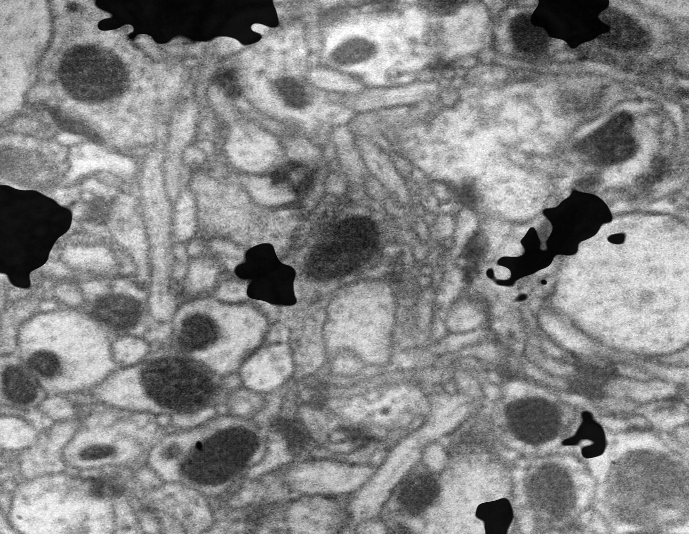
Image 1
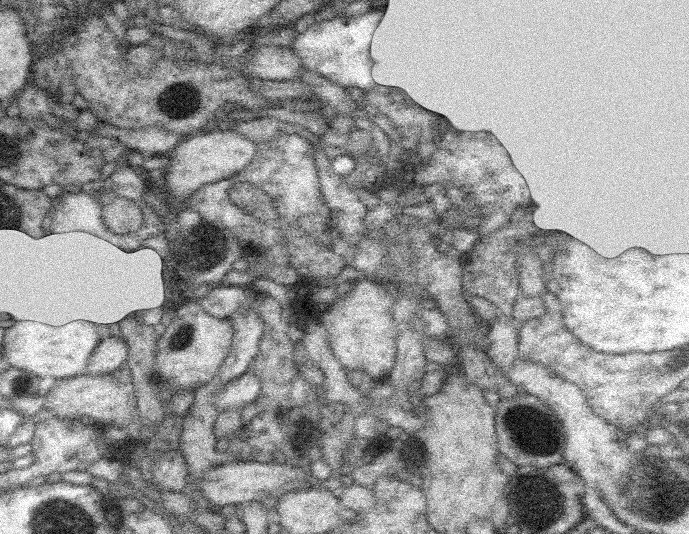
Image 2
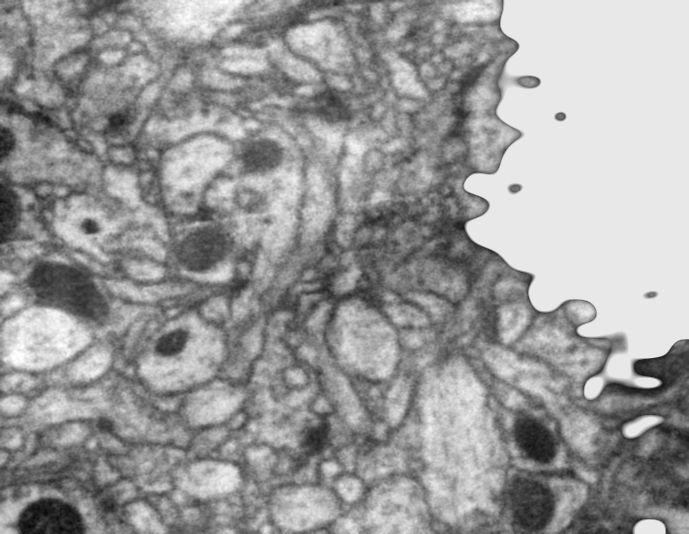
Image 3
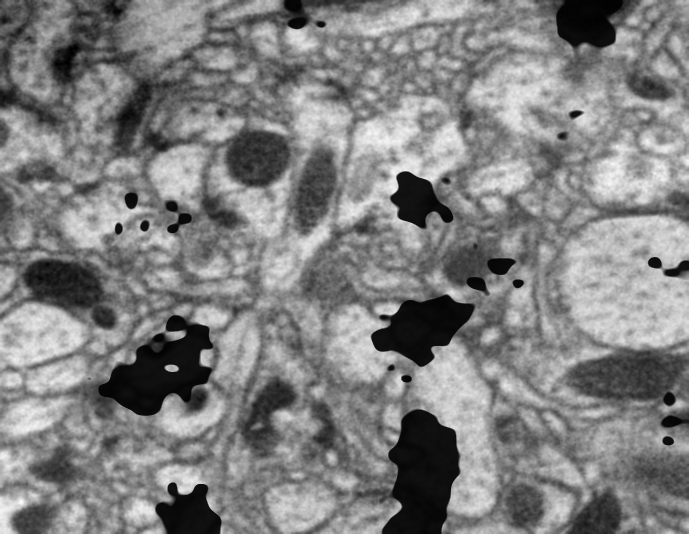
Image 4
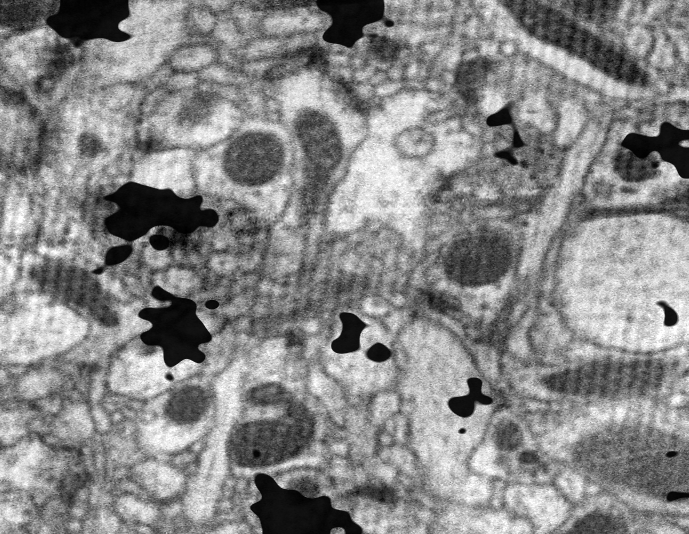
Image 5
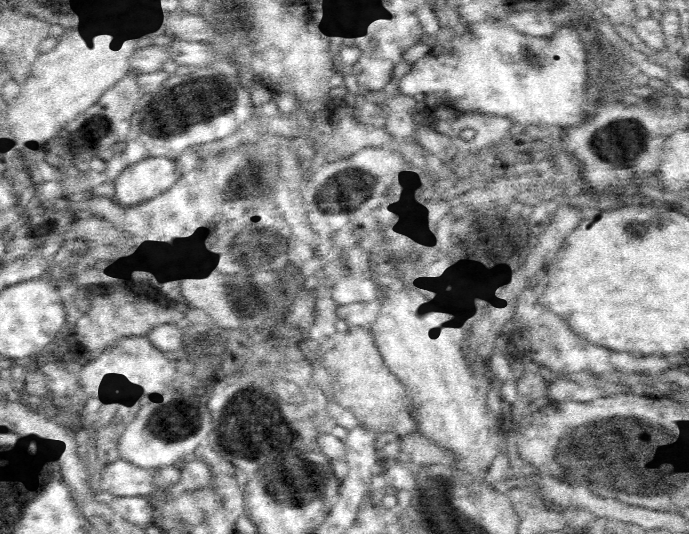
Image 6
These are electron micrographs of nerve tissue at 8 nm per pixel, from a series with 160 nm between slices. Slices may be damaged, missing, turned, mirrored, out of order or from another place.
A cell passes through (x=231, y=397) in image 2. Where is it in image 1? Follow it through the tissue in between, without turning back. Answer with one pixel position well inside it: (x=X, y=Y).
(x=273, y=365)

